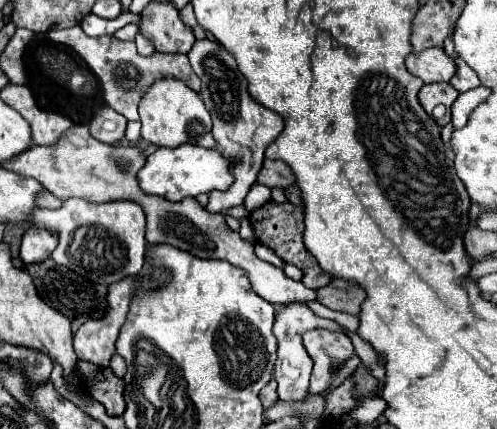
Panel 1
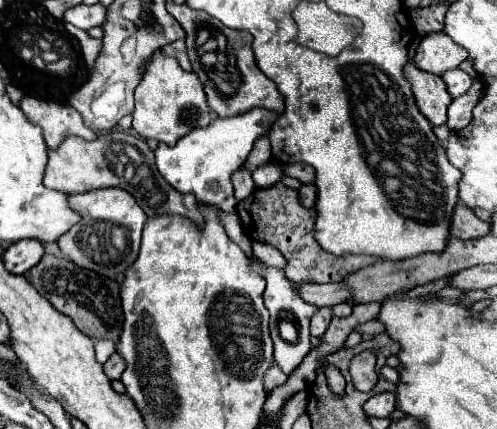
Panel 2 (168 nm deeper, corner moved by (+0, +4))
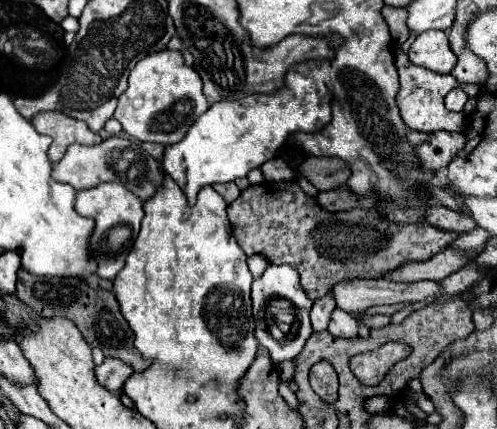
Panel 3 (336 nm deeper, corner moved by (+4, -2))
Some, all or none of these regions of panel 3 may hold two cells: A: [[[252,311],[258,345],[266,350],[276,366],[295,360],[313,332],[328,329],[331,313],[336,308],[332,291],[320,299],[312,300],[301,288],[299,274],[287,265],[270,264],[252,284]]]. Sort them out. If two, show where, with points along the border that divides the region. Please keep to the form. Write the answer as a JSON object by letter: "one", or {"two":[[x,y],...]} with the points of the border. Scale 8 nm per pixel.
{"A":{"two":[[314,300],[309,312],[310,327],[313,331]]}}

